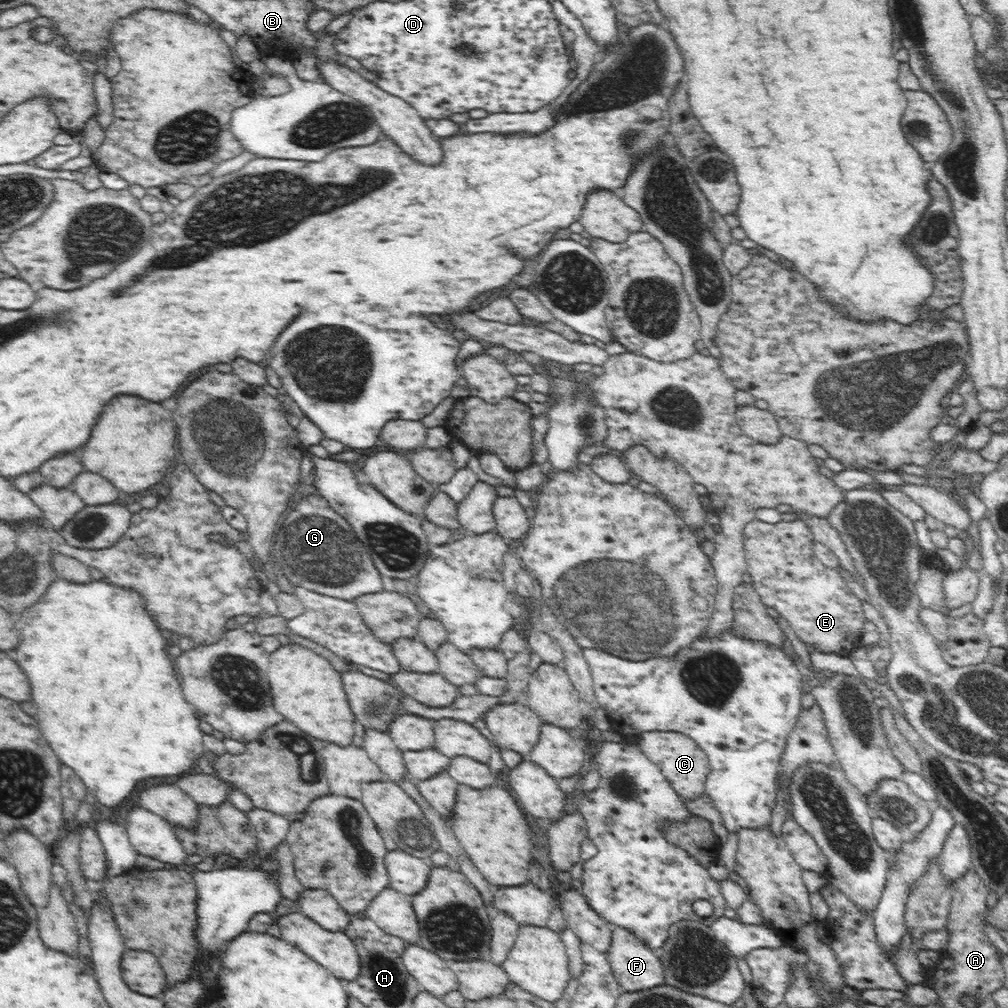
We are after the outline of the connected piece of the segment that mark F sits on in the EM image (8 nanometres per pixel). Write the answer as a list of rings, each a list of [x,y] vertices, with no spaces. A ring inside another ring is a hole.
[[[611,925],[611,942],[606,952],[612,975],[624,992],[665,984],[660,957],[627,928]]]

